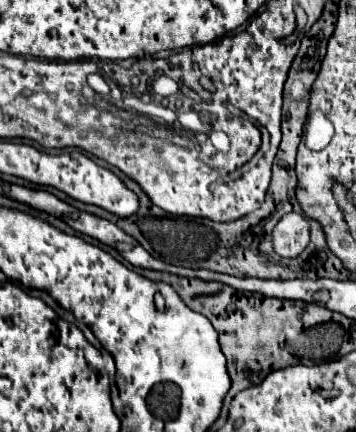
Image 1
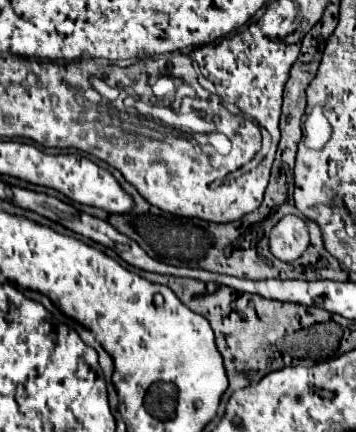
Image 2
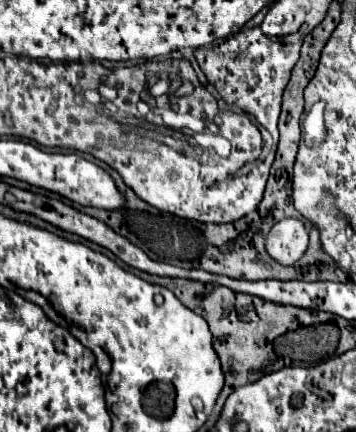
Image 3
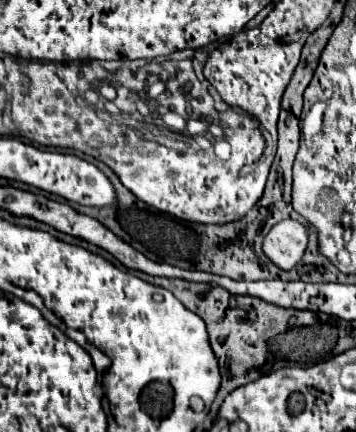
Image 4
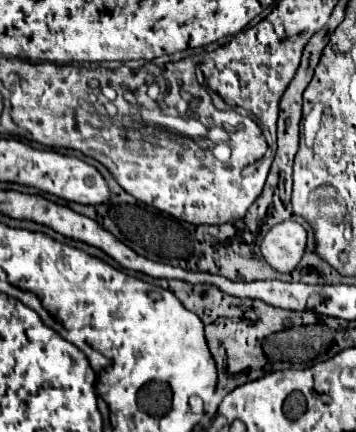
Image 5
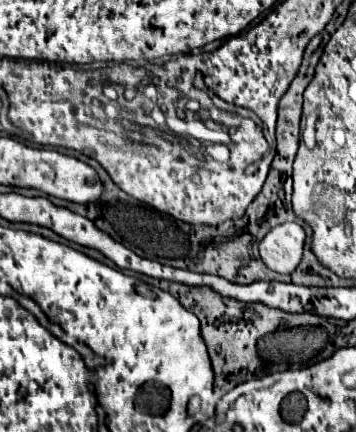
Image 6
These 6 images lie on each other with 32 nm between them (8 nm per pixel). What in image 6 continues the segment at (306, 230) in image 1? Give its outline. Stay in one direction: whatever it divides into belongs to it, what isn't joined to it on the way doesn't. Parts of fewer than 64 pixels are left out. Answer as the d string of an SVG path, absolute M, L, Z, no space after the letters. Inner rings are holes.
M284 222L276 228L272 228L264 240L259 243L259 255L262 262L278 272L278 274L290 274L296 270L296 266L300 264L302 258L302 246L304 246L304 230L298 224L292 224L292 232L290 232L290 224L292 222ZM276 240L280 240L280 244L276 244ZM276 244L276 248L274 248Z

